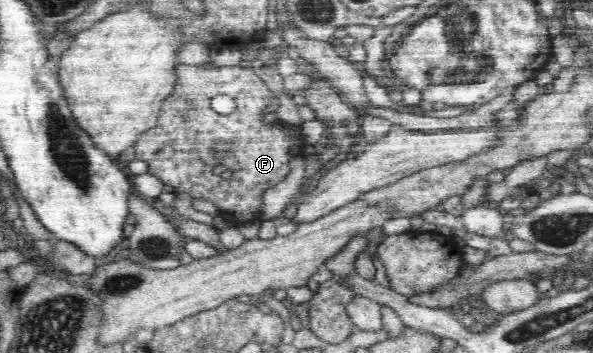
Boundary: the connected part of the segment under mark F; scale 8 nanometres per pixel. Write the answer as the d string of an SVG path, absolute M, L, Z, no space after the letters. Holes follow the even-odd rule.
M179 64L175 70L176 78L174 90L163 99L162 110L159 111L157 124L154 128L142 133L133 144L134 158L143 160L148 164L148 173L160 179L164 184L172 186L179 193L188 194L196 200L204 200L218 206L226 220L234 224L256 220L256 214L262 206L262 196L267 188L278 184L289 173L289 162L294 157L304 157L302 154L302 143L305 144L304 134L302 136L290 136L290 128L274 128L270 124L264 124L260 120L262 110L268 108L272 92L254 69L241 68L238 66L215 66L204 64L201 66L187 66ZM227 94L236 99L236 110L228 116L218 114L210 108L212 96ZM220 142L232 142L230 150L230 170L234 172L234 178L222 180L218 174L214 174L214 166L220 164L218 158L214 158L214 146Z

